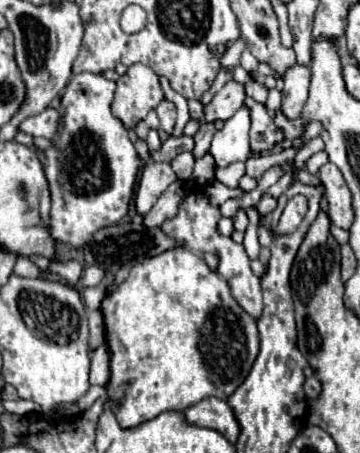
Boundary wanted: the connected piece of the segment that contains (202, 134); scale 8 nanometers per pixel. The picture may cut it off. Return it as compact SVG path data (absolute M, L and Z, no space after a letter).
M213 123L203 125L203 127L197 131L197 135L193 137L193 139L195 139L195 147L193 147L193 151L191 151L195 159L203 157L203 155L209 151L209 145L211 145L213 135L215 135L215 125L213 125Z

